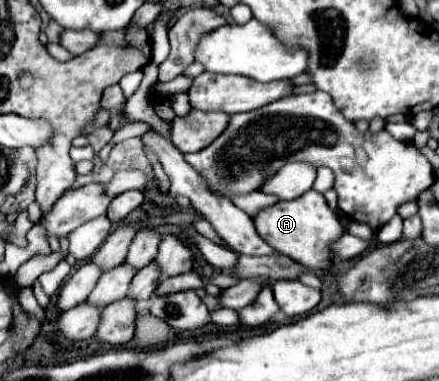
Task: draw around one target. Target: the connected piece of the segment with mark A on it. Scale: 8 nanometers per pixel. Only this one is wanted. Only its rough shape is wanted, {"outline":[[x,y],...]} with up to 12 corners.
{"outline":[[314,189],[256,213],[258,235],[308,269],[344,231]]}

